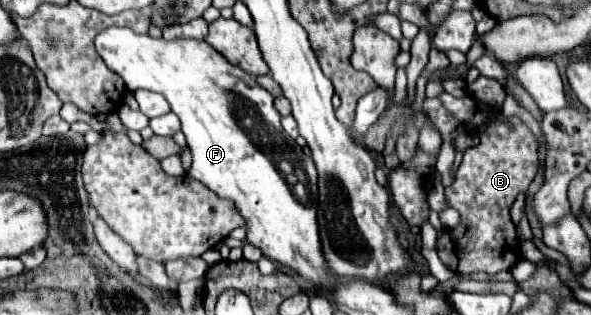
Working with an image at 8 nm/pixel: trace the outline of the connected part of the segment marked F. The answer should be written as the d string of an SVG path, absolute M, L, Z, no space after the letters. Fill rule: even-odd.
M110 26L94 38L94 46L98 56L104 58L106 66L124 80L130 92L144 88L166 96L172 112L182 122L182 132L194 158L186 174L208 186L218 196L228 198L236 204L248 226L246 242L258 246L266 258L282 262L288 268L296 270L312 286L328 288L330 272L320 250L320 236L316 224L316 168L312 158L308 158L302 148L284 132L280 124L280 114L272 104L272 94L260 88L252 74L228 64L228 60L224 60L224 56L220 56L204 40L166 40L154 38L150 34L138 34L126 26Z

